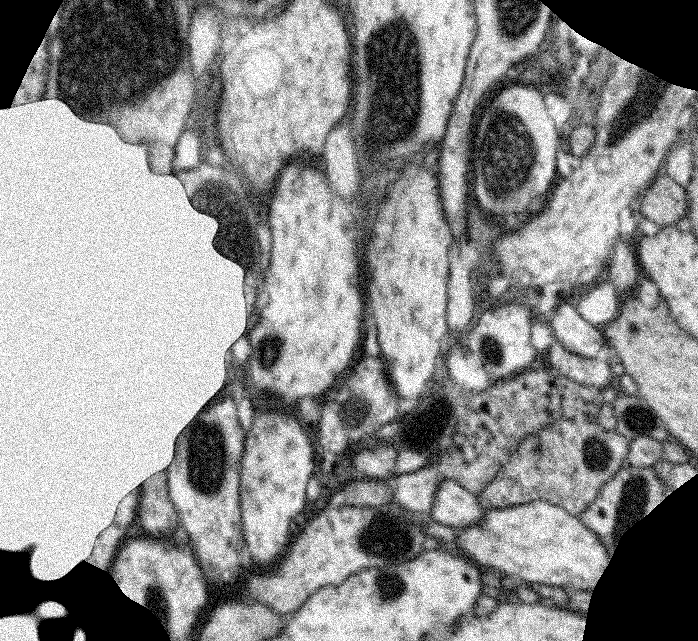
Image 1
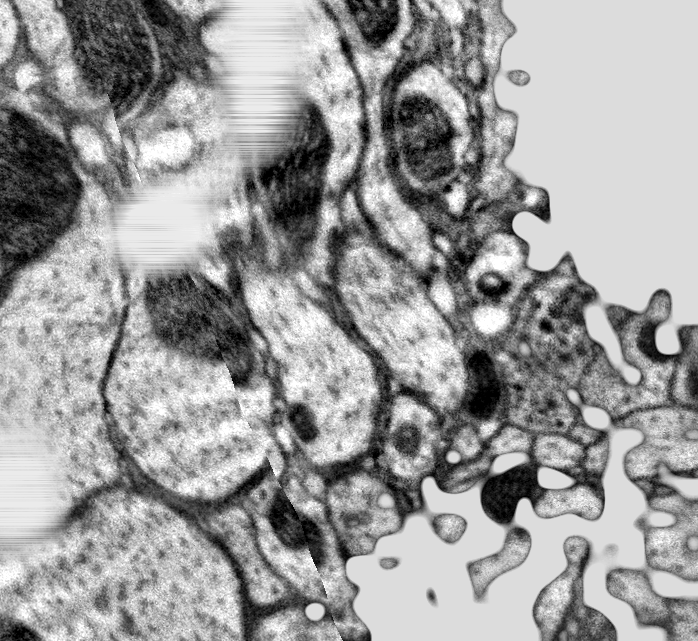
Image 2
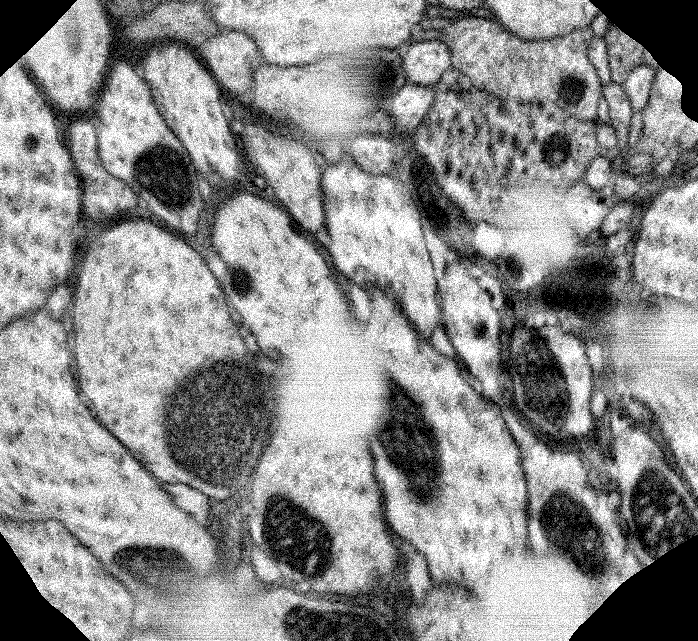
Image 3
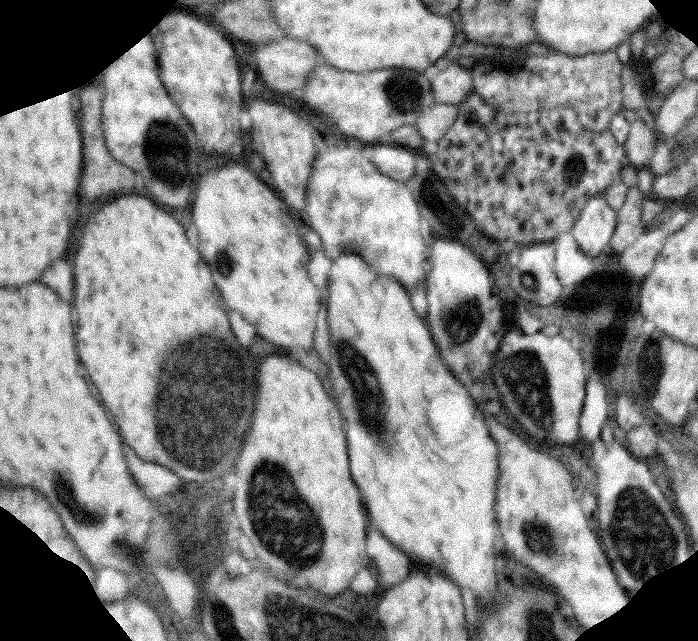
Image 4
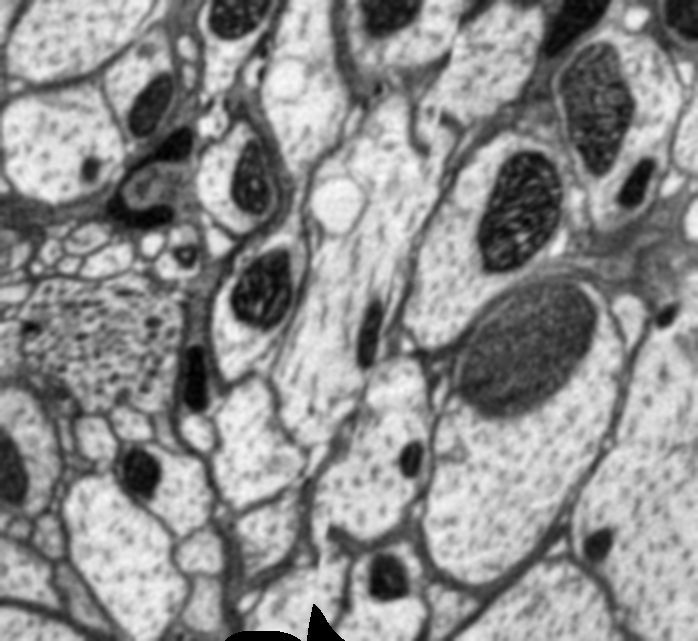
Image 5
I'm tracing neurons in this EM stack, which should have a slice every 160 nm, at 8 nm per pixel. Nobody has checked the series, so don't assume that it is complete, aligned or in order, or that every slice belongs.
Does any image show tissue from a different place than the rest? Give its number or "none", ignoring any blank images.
none

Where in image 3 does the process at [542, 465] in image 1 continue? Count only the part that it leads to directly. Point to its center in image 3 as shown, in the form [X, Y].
[562, 72]

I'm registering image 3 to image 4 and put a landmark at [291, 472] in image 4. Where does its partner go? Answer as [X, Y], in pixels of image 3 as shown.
[300, 478]

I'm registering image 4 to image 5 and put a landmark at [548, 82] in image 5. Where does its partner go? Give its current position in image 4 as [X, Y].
[358, 623]

